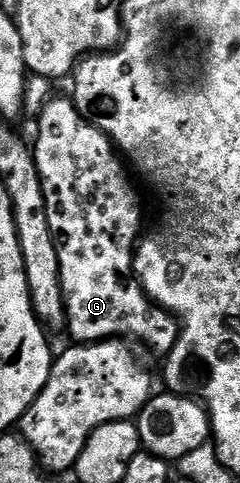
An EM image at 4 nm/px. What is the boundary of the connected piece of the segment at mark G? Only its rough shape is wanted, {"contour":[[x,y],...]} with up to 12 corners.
{"contour":[[71,96],[34,152],[67,336],[171,353],[134,276],[140,197]]}

